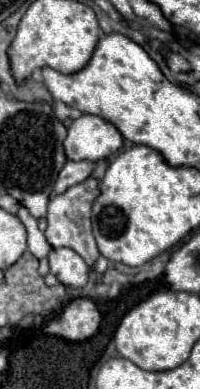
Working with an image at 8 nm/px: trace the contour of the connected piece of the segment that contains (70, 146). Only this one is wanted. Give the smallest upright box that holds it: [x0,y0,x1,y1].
[65,115,123,161]

